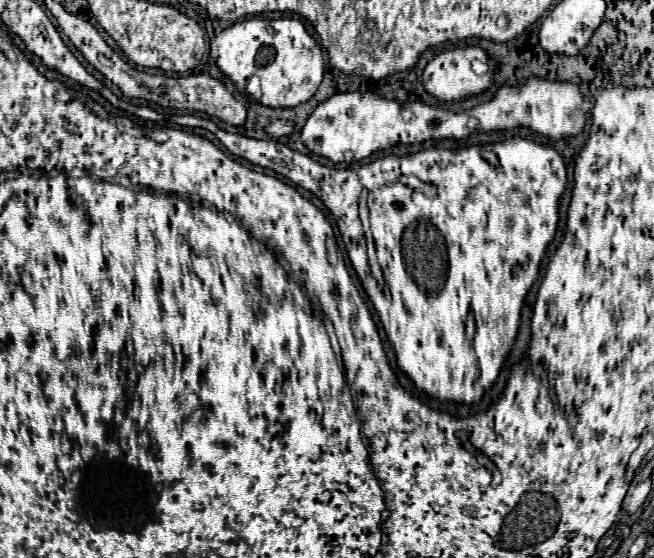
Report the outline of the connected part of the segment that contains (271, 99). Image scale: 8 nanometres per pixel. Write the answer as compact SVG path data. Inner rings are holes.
M243 19L223 29L211 41L211 59L237 85L243 87L249 75L261 79L259 103L267 107L297 107L309 101L325 70L323 51L297 19Z

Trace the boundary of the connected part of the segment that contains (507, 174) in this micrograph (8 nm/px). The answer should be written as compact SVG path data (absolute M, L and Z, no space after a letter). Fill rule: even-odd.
M179 115L175 117L175 123L181 127L200 127L211 131L235 157L243 157L253 165L271 169L319 197L337 221L351 265L383 323L387 339L395 349L399 369L409 375L417 389L435 399L465 405L481 401L483 393L491 389L499 377L501 367L513 349L525 295L539 275L539 263L547 245L555 239L559 199L567 185L567 169L561 155L553 147L513 137L489 145L489 153L493 153L497 161L493 161L493 157L485 159L481 149L473 145L455 151L433 147L405 157L389 155L357 169L329 169L275 139L259 141L227 133L209 119ZM361 189L369 191L369 223L375 253L389 285L389 299L383 295L367 265L367 245L357 213Z

